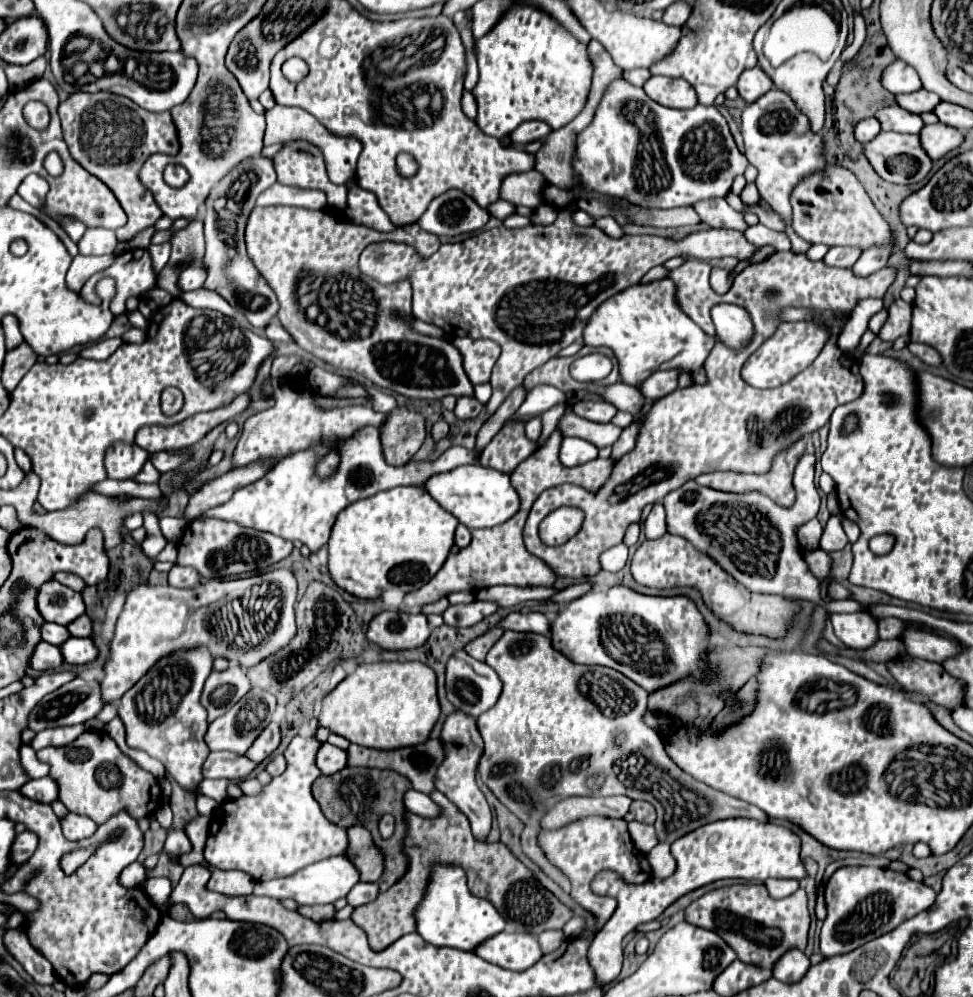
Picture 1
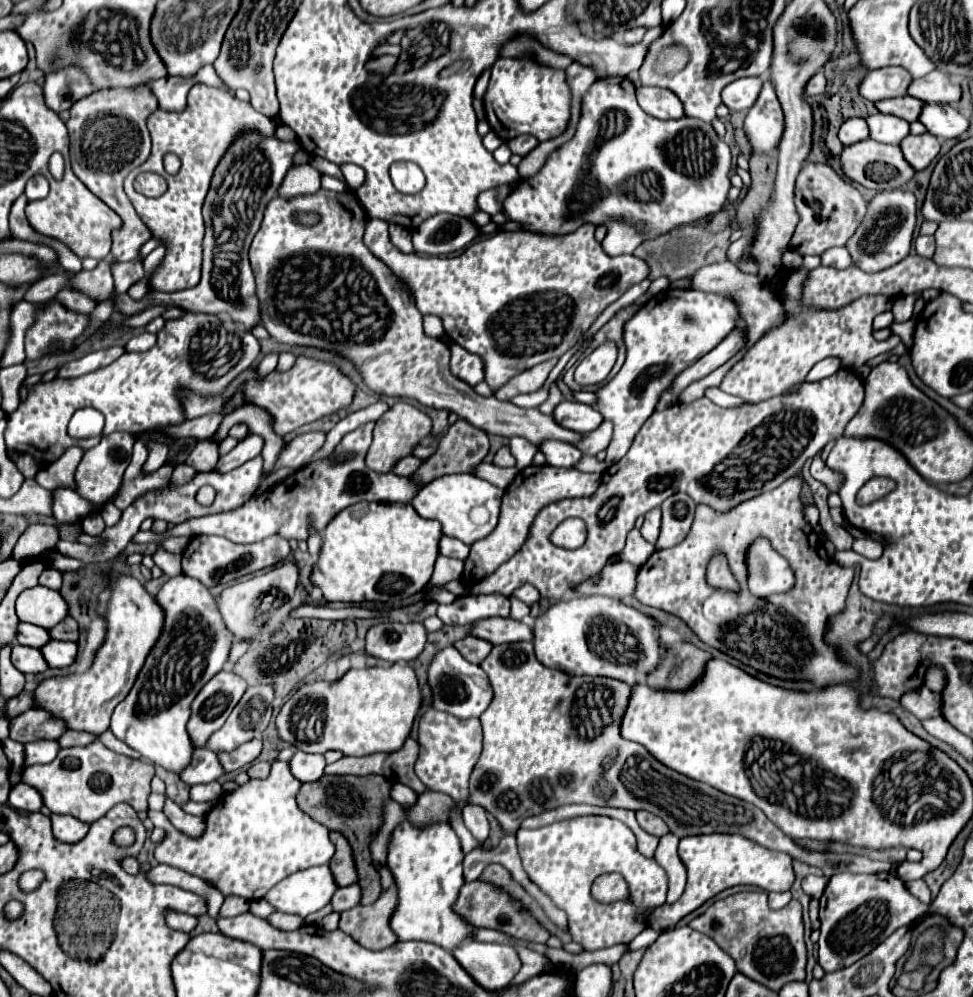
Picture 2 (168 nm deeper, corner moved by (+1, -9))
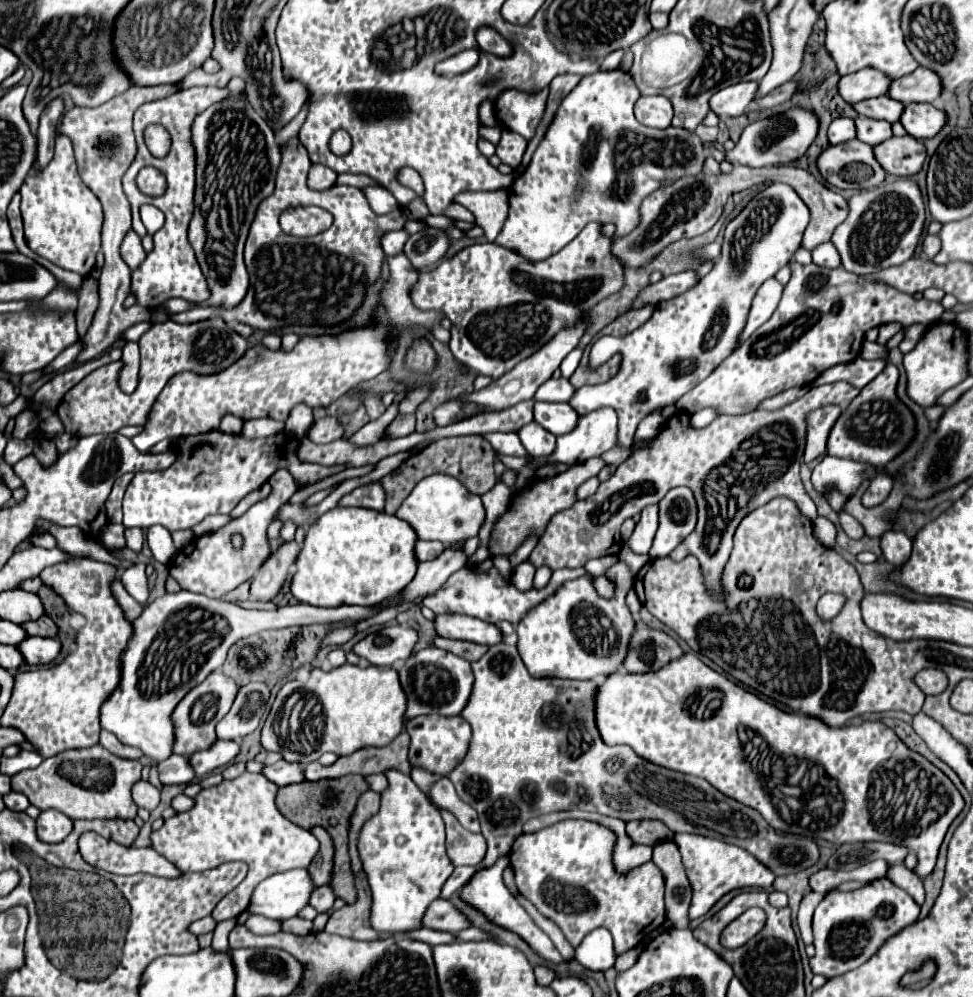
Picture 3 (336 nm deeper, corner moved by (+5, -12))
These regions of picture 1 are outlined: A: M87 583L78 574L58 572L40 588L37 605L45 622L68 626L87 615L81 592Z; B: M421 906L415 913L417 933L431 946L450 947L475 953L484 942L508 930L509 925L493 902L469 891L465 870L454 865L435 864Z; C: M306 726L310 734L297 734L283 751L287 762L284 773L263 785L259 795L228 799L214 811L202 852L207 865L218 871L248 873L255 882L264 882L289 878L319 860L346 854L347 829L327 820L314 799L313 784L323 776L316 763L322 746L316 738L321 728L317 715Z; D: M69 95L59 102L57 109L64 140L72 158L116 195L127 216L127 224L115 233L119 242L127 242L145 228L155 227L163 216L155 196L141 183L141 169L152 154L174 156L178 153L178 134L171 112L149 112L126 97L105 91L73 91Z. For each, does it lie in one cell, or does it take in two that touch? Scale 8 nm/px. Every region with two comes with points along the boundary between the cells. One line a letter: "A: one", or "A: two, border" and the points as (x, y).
A: two, border (53, 579), (67, 586), (80, 593)
B: one
C: one
D: one

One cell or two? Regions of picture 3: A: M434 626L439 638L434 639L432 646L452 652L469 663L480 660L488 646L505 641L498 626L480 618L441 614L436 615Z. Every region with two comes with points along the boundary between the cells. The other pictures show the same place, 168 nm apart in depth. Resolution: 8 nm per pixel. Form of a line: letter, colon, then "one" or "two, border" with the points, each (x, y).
A: two, border (439, 637), (474, 641), (487, 646)

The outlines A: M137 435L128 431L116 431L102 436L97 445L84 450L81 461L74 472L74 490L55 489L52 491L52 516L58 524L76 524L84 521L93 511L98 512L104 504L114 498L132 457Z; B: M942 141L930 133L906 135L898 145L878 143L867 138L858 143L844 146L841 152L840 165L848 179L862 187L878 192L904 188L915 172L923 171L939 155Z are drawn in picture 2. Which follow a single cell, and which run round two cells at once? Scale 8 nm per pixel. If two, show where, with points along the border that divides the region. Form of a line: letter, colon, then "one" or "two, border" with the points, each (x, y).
A: two, border (74, 489), (84, 499), (93, 510)
B: two, border (898, 145), (904, 160), (915, 171)

